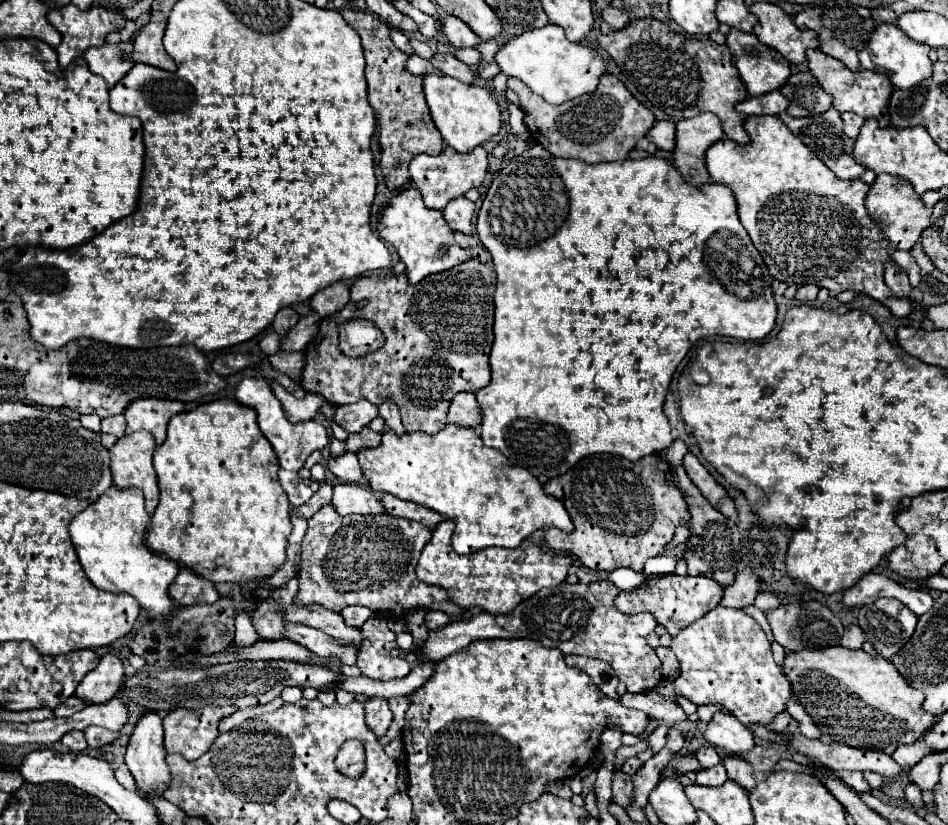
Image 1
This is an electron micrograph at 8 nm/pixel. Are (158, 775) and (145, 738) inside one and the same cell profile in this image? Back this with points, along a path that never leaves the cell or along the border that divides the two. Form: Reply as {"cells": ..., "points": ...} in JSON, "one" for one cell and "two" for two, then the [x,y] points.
{"cells":"one","points":[[155,772]]}

